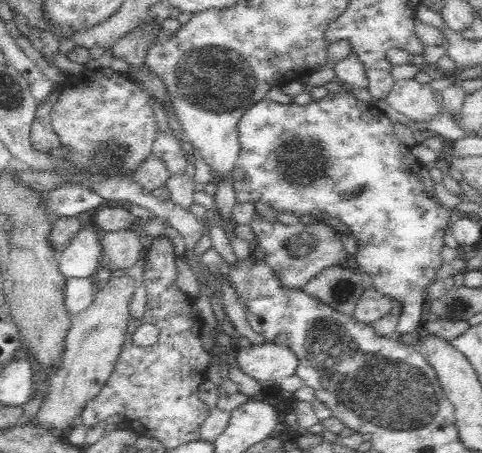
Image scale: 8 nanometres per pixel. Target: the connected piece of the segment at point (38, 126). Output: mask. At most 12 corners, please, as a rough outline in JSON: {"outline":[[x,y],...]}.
{"outline":[[54,98],[38,104],[30,126],[33,149],[49,153],[60,145],[50,117]]}

